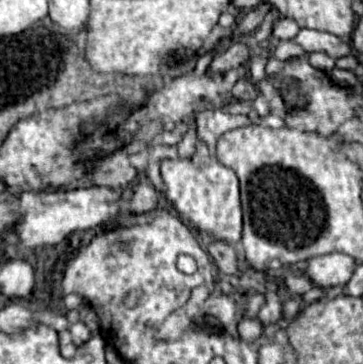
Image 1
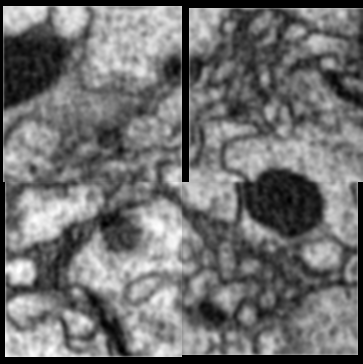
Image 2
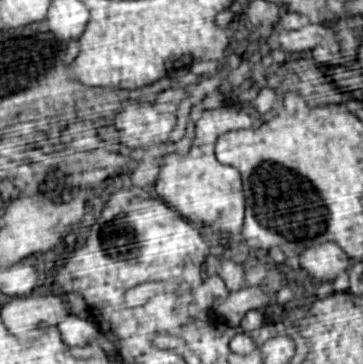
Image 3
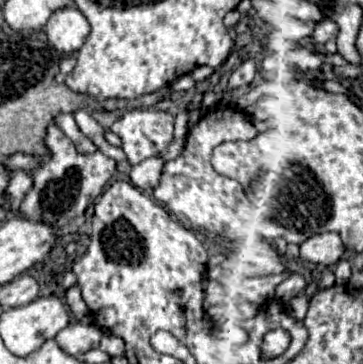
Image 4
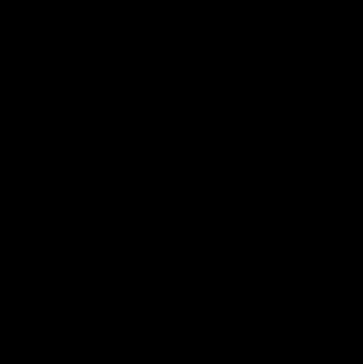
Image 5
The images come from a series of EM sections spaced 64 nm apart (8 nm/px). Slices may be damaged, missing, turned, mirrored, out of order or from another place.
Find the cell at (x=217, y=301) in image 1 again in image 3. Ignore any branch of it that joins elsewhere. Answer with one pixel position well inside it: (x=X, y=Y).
(x=232, y=311)

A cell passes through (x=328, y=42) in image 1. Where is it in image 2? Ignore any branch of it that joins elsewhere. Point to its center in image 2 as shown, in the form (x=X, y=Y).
(x=318, y=45)

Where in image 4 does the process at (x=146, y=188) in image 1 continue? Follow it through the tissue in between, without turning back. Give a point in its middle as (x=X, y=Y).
(x=145, y=177)

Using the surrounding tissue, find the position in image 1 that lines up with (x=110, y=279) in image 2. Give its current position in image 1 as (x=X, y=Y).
(x=108, y=284)

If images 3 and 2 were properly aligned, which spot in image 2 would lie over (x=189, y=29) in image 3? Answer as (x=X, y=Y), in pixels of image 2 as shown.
(x=196, y=37)

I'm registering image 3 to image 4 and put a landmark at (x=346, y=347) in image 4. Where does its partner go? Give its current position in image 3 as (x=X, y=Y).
(x=349, y=356)

